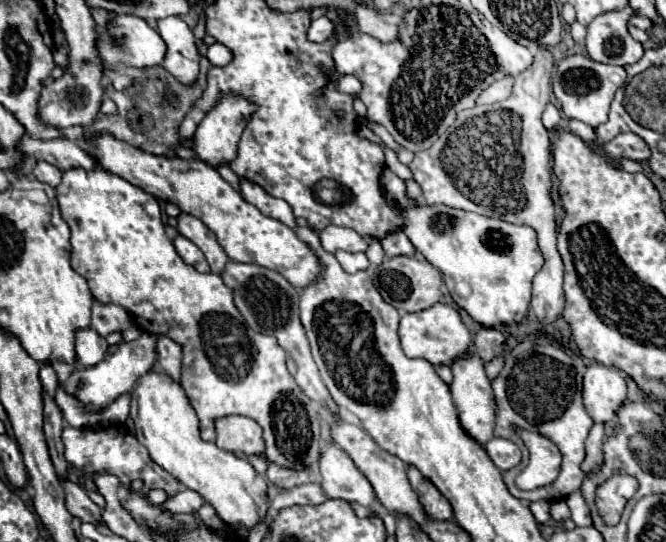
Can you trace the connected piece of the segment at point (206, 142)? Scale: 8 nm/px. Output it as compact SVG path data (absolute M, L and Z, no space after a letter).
M224 95L220 99L220 103L212 111L206 113L206 117L202 119L202 123L196 129L194 145L192 145L192 151L196 153L196 159L200 159L204 163L210 163L212 167L218 167L218 165L234 161L234 157L238 155L240 135L242 135L248 119L250 119L250 115L254 111L256 111L256 105L250 103L250 101L246 101L244 97Z

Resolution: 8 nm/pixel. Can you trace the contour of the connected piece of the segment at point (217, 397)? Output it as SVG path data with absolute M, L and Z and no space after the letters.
M104 169L66 171L62 175L62 183L56 187L56 199L62 219L72 231L72 267L88 281L94 299L100 303L122 305L128 313L132 313L138 327L158 335L168 335L182 345L184 355L180 385L200 419L202 439L216 439L214 419L246 415L264 429L268 461L290 469L316 467L320 457L318 407L302 393L294 377L288 373L286 351L278 345L276 337L256 333L244 323L232 301L232 289L228 289L220 277L214 277L214 273L198 273L192 265L186 265L178 257L172 241L166 237L156 199Z

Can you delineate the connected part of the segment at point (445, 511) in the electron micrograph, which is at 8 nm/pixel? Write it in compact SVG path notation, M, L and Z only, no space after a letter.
M416 467L408 469L408 479L412 489L420 495L420 503L432 519L452 519L454 513L448 499L426 477L422 477L422 473Z

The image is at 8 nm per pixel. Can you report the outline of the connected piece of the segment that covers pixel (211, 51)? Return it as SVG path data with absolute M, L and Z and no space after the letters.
M214 43L214 45L208 45L208 51L206 51L206 57L212 65L228 65L232 61L232 53L230 49L226 49L224 45L220 43Z

